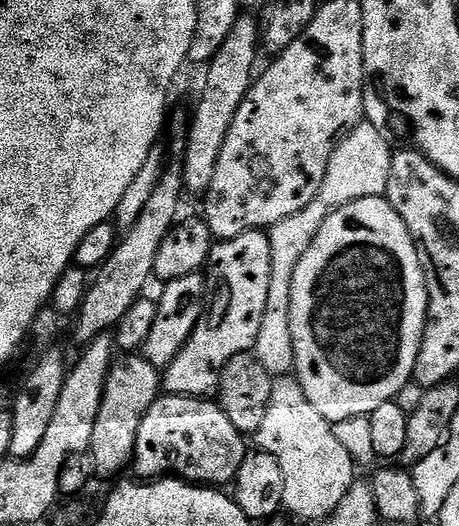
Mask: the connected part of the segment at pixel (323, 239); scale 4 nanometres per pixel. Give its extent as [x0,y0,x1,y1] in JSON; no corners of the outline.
[290,196,428,424]

